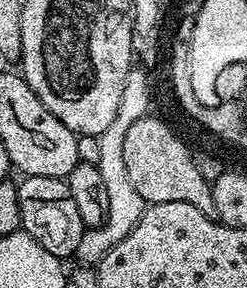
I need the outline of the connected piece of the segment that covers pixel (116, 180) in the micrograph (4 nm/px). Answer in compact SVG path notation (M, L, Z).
M134 65L127 73L126 85L123 87L122 100L118 107L118 114L110 126L100 134L99 147L101 158L98 167L102 179L105 180L106 191L109 193L109 211L104 223L97 228L87 229L74 254L74 259L79 266L94 267L99 264L111 247L117 246L122 239L130 235L130 231L137 226L138 220L144 214L146 203L131 184L130 175L127 174L126 161L123 156L123 144L126 141L126 133L131 124L149 114L150 107L150 77L149 70L145 66Z

